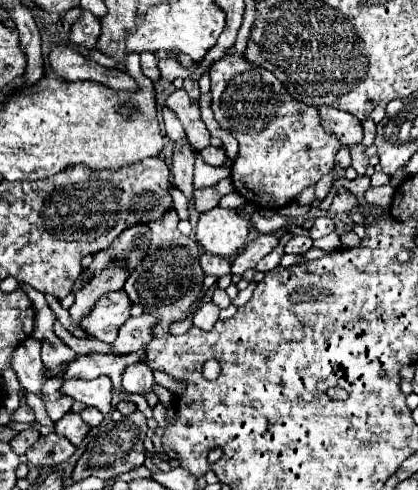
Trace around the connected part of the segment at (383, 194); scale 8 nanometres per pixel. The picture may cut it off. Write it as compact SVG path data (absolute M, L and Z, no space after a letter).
M382 185L382 187L370 187L364 197L366 197L368 203L374 203L374 205L382 207L388 213L392 195L394 195L394 187L392 185Z

